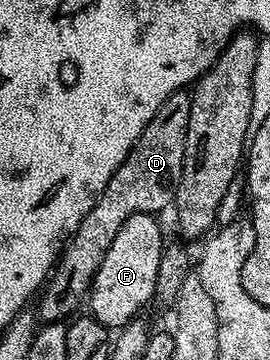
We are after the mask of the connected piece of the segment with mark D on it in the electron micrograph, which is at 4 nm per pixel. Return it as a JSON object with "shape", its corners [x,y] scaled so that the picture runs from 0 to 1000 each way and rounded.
{"shape":[[[689,247],[637,258],[637,269],[622,269],[622,281],[593,292],[593,303],[578,303],[563,336],[548,336],[533,369],[519,369],[504,403],[481,417],[444,469],[415,481],[415,503],[400,503],[385,536],[370,536],[326,603],[296,614],[281,647],[233,686],[230,706],[163,792],[137,833],[141,853],[133,850],[144,889],[174,897],[256,889],[300,842],[307,850],[333,792],[370,747],[370,725],[385,725],[385,703],[400,703],[415,669],[430,669],[430,647],[459,636],[459,614],[507,597],[570,597],[641,567],[667,514],[667,481],[681,469],[681,392],[696,381],[696,314],[711,314],[704,269],[707,256]]]}

